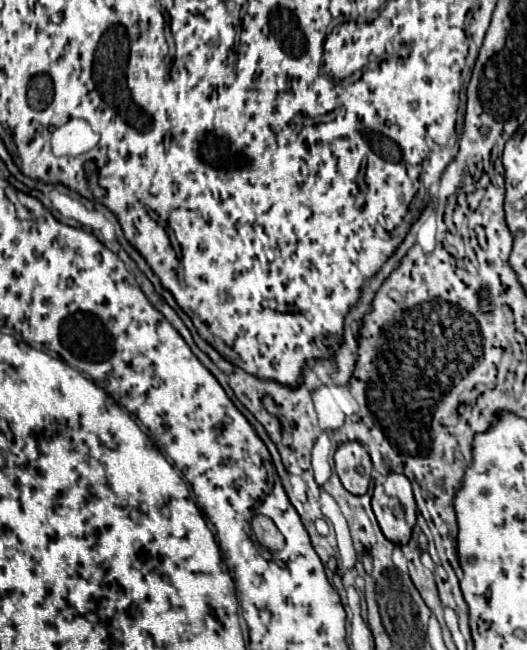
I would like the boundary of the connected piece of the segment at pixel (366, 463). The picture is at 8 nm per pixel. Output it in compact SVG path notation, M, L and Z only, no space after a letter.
M344 443L338 447L334 459L342 485L354 495L364 495L372 479L372 465L364 447L360 443Z

